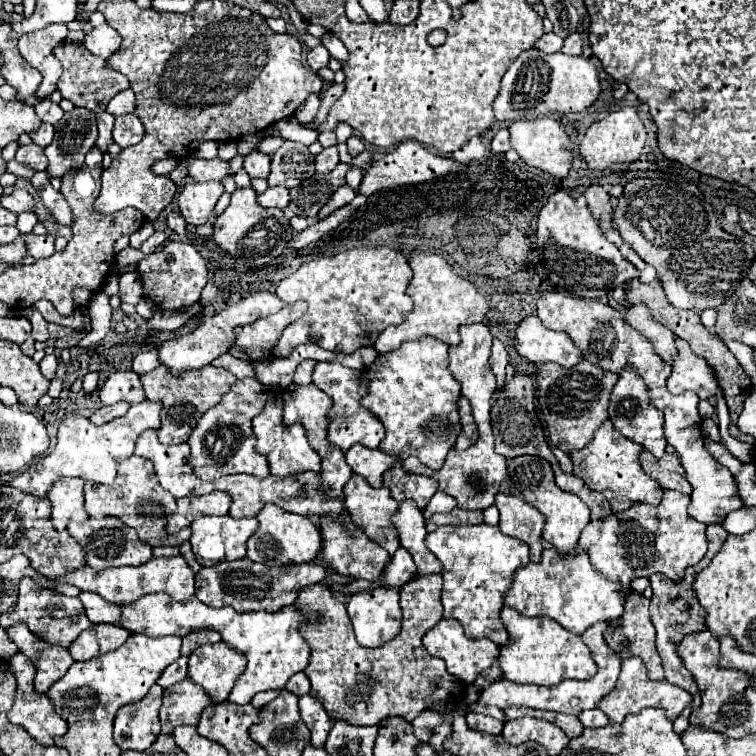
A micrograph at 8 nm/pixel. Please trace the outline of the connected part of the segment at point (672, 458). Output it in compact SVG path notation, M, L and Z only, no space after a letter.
M641 450L639 464L647 476L657 480L663 490L679 490L683 494L691 492L691 484L685 480L683 466L677 454L663 454L663 458L653 458L651 452Z

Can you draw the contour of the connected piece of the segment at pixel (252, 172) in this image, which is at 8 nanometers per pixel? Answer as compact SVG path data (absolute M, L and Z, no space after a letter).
M253 150L251 154L245 156L243 168L251 178L267 178L269 176L269 162L271 162L269 154L261 154L261 152Z

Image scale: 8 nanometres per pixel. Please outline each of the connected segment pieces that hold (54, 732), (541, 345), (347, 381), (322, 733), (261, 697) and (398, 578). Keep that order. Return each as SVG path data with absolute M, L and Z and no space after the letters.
M15 654L15 656L9 660L9 668L11 668L11 672L13 672L15 678L17 678L15 702L13 702L11 712L7 714L7 716L9 716L9 722L11 722L11 724L17 724L17 726L21 726L21 728L25 728L39 744L43 744L43 746L53 746L53 744L55 744L55 738L57 738L57 736L63 736L63 732L67 732L67 722L55 712L51 700L49 700L45 694L35 692L35 688L33 688L35 666L33 666L33 662L31 662L27 656Z
M535 314L519 322L513 346L531 362L555 362L559 366L571 368L581 360L581 352L573 340L563 332L547 330Z
M317 362L313 370L313 382L331 396L333 406L327 412L329 420L329 430L327 430L327 440L335 446L339 446L343 452L347 452L353 444L363 444L367 448L377 448L379 442L385 438L385 428L379 422L373 412L365 410L361 406L361 398L367 394L369 388L369 376L365 370L351 370L345 368L339 362Z
M305 694L305 696L299 698L299 712L301 712L301 720L311 730L311 744L323 746L325 740L327 740L327 734L331 730L333 720L327 716L321 702L315 700L313 696Z
M267 690L267 692L259 692L259 694L251 700L251 704L253 704L255 708L261 708L263 704L269 704L275 696L279 696L279 692L281 692L281 690Z
M399 546L399 550L393 554L391 562L387 564L383 578L385 578L387 586L401 588L403 584L407 584L407 580L411 580L415 576L415 572L417 572L417 568L411 560L411 554L407 550L403 550L402 546Z

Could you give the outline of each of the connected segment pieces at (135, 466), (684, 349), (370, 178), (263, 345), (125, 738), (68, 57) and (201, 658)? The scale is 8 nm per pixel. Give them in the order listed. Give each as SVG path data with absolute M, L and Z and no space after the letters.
M131 456L119 464L113 486L101 486L95 482L87 482L85 484L85 508L91 518L103 518L103 516L121 518L123 524L131 526L139 534L139 540L149 544L151 548L179 546L185 540L189 540L189 536L191 536L191 530L181 530L179 534L165 532L163 508L175 508L175 498L171 494L167 494L161 488L161 484L157 482L153 464L139 456Z
M675 338L677 342L677 358L673 362L673 372L667 380L667 388L673 394L681 394L681 392L695 392L701 400L707 400L711 396L715 396L717 390L717 382L715 382L715 374L713 368L697 354L691 352L689 344L681 338Z
M407 140L407 142L401 142L399 146L395 146L381 160L377 160L369 166L369 170L363 174L363 180L359 184L357 194L371 196L377 190L389 190L389 188L405 186L405 184L419 184L419 182L427 182L427 180L439 178L439 176L449 174L449 172L457 172L457 170L465 170L465 166L461 166L459 162L455 162L451 158L441 158L441 156L431 154L415 140Z
M297 302L297 304L287 304L283 310L259 318L251 324L239 326L235 330L235 344L231 346L231 356L241 358L241 360L265 360L271 358L273 346L279 340L279 334L295 322L303 312L307 310L307 304Z
M155 684L155 686L151 686L151 690L145 698L119 708L119 712L115 716L115 744L121 750L147 750L155 742L155 738L159 736L159 730L161 730L161 726L159 726L161 698L163 698L163 688L159 684Z
M63 42L53 50L53 54L63 64L63 74L59 78L57 90L61 92L63 98L71 100L75 106L83 106L91 112L105 112L109 100L115 94L119 94L121 90L129 88L129 80L121 72L111 70L103 58L93 56L91 52L87 52L87 48L83 48L83 44Z
M225 642L203 644L189 656L187 678L199 684L213 702L225 702L245 666L247 658Z

